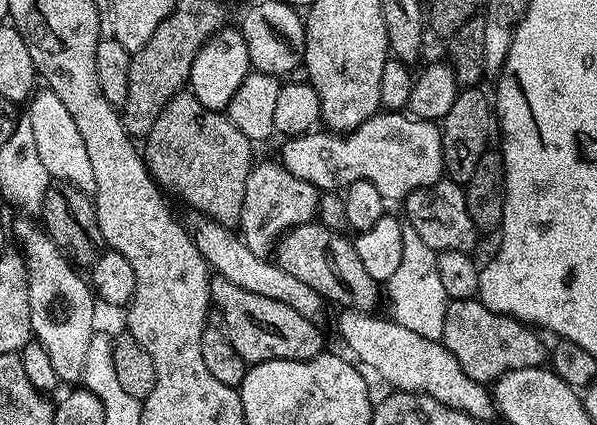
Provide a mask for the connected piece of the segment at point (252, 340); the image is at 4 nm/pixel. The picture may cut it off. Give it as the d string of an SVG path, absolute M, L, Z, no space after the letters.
M219 275L209 280L208 292L215 312L216 309L220 312L224 332L245 363L274 359L309 361L325 352L324 337L315 325L317 322L294 311L294 307L278 303L278 299L266 299L266 295L254 295L254 291L246 291L238 287L238 283L230 283L230 279Z

